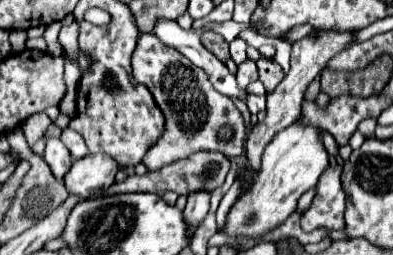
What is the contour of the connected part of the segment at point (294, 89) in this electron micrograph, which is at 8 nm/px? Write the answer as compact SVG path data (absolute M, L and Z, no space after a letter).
M315 30L313 36L305 36L297 42L293 42L291 70L287 72L283 82L275 88L275 92L271 92L267 96L267 116L263 122L253 126L253 130L249 132L249 138L247 138L247 160L249 160L251 168L255 170L255 174L261 168L261 154L263 154L265 146L271 142L271 138L275 136L275 132L287 128L301 116L301 102L303 102L307 86L313 82L313 78L319 76L321 68L325 68L333 56L337 56L341 50L345 50L353 42L355 42L353 32L339 32L339 30Z

